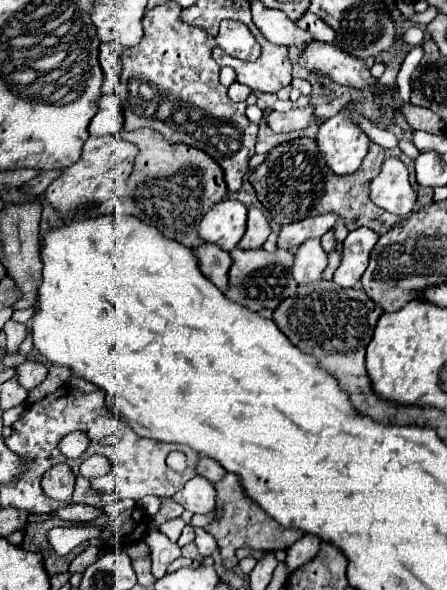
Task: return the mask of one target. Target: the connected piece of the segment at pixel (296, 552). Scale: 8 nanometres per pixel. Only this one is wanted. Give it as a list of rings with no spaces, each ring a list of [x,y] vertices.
[[[304,534],[294,546],[288,548],[288,556],[286,556],[288,572],[294,572],[302,564],[310,562],[318,554],[318,550],[320,550],[320,538],[314,534]]]

